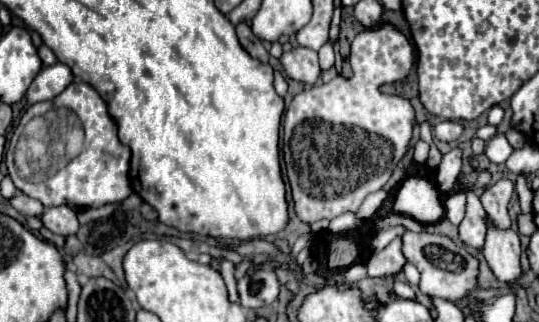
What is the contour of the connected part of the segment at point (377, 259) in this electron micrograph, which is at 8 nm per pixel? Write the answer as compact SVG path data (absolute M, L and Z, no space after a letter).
M397 236L389 246L385 246L381 252L377 252L369 264L367 264L367 274L369 276L391 276L391 274L399 274L407 262L403 250L401 250L401 236Z

